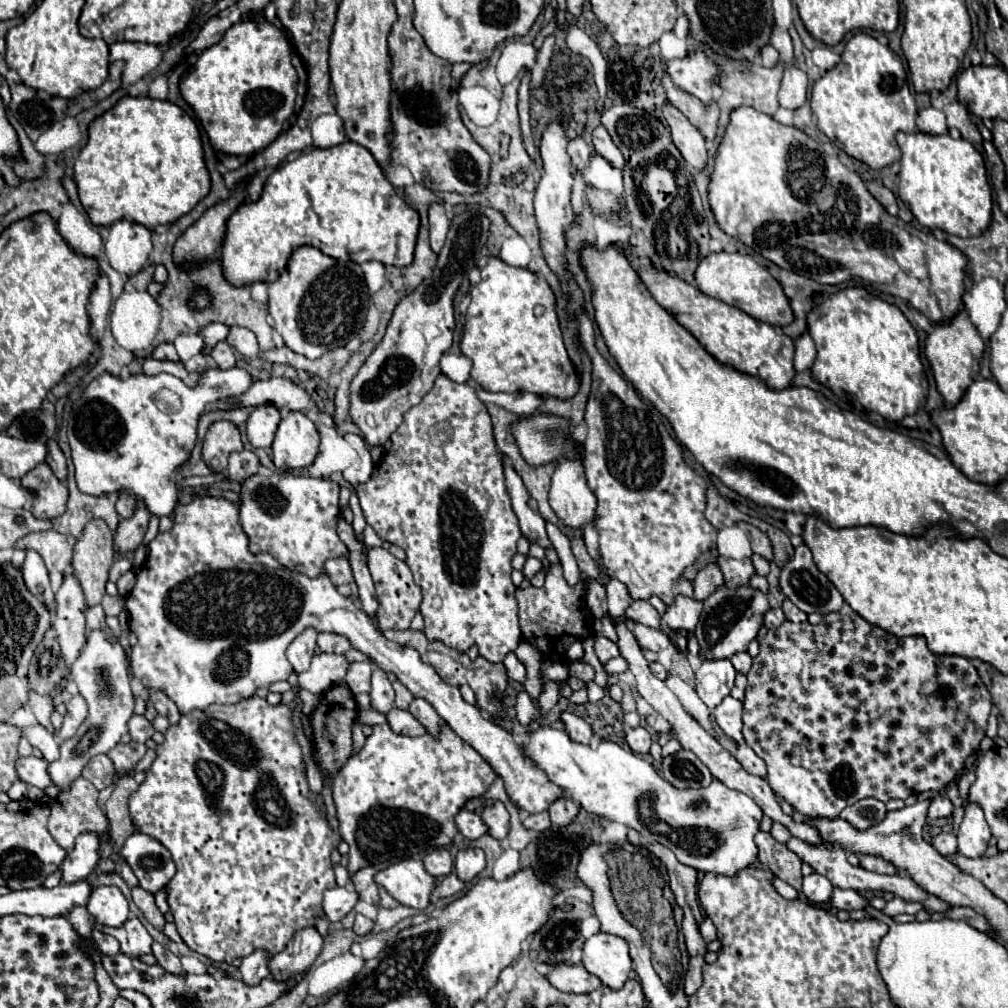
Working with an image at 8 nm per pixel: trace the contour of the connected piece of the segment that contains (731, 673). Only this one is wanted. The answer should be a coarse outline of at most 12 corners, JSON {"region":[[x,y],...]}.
{"region":[[729,660],[703,662],[695,674],[699,698],[715,708],[737,672]]}

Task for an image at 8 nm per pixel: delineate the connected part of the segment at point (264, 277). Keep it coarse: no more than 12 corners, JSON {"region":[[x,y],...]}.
{"region":[[353,142],[283,162],[227,220],[231,286],[291,252],[409,266],[419,214]]}

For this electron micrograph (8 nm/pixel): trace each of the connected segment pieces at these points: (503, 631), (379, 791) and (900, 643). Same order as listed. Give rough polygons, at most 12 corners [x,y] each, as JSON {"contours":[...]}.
{"contours":[[[439,376],[355,488],[427,640],[503,662],[521,538],[475,388]],[[373,726],[333,780],[349,874],[451,844],[497,778],[449,726]],[[857,612],[785,620],[743,738],[803,818],[941,790],[973,662]]]}

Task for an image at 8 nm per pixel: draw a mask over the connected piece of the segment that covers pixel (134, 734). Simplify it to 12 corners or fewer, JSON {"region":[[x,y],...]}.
{"region":[[143,716],[129,720],[133,742],[145,742],[153,736],[153,724]]}

